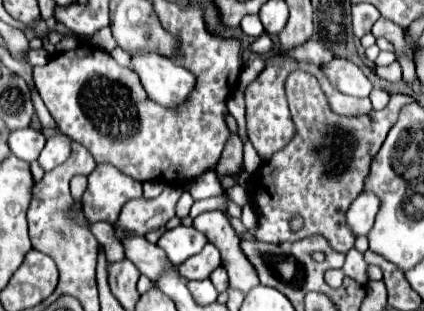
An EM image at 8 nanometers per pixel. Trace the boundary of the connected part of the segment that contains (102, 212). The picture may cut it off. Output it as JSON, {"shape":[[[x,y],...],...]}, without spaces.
{"shape":[[[102,163],[102,165],[96,165],[92,175],[88,175],[88,189],[82,195],[82,209],[84,209],[84,215],[86,215],[86,219],[90,223],[106,221],[114,224],[123,205],[130,199],[140,197],[140,195],[142,195],[142,183],[140,181],[120,173],[112,165],[104,165]]]}

